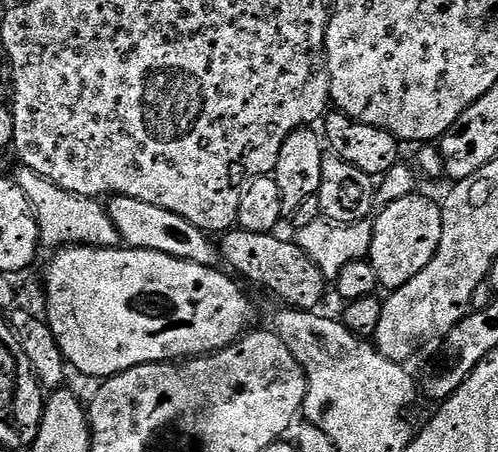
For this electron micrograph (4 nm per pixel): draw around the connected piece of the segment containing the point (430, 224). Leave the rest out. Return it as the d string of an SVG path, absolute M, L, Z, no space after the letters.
M421 193L391 200L386 207L373 222L373 243L368 261L379 284L384 289L388 288L388 291L395 291L410 283L429 265L438 251L443 233L443 217L439 202Z

